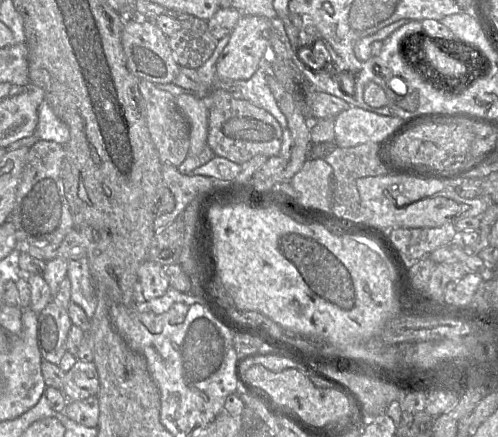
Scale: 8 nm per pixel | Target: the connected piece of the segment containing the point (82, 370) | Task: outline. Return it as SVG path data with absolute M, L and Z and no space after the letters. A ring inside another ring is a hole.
M77 361L65 373L62 392L68 401L79 401L90 396L97 396L99 380L93 362Z

